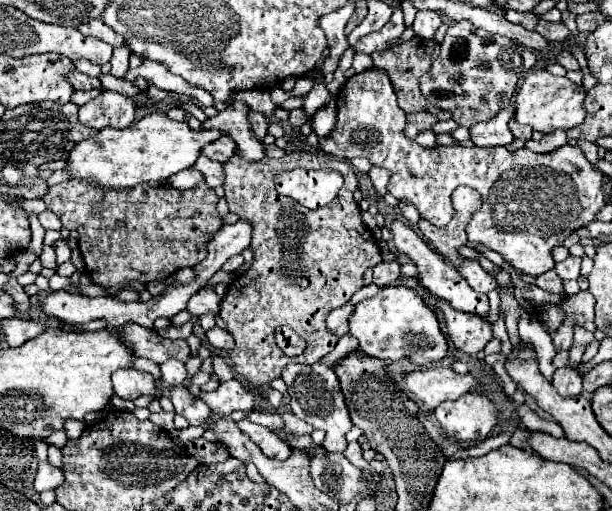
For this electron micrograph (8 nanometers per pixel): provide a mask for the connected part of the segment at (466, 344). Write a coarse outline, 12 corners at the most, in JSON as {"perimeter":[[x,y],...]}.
{"perimeter":[[437,300],[447,332],[461,352],[479,354],[493,338],[483,318]]}

